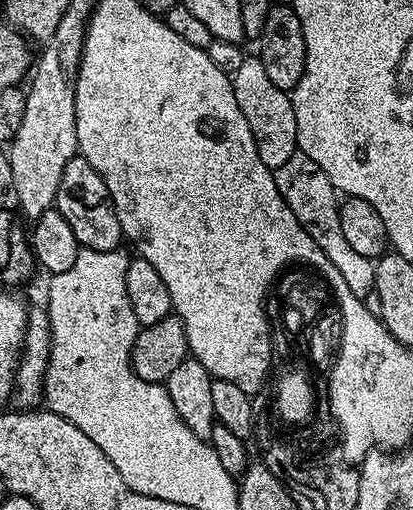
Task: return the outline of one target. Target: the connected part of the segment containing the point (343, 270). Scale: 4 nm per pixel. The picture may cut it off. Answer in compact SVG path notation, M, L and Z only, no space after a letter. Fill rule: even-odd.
M297 153L285 161L285 165L274 168L275 184L289 209L293 209L293 217L317 241L321 253L333 261L333 266L337 268L337 273L341 273L341 278L345 280L345 285L353 289L353 293L358 299L366 300L375 290L375 265L376 260L369 257L361 257L361 253L351 248L345 241L345 236L341 234L341 217L339 216L340 196L337 194L334 185L325 177L325 169L317 165L308 155Z

